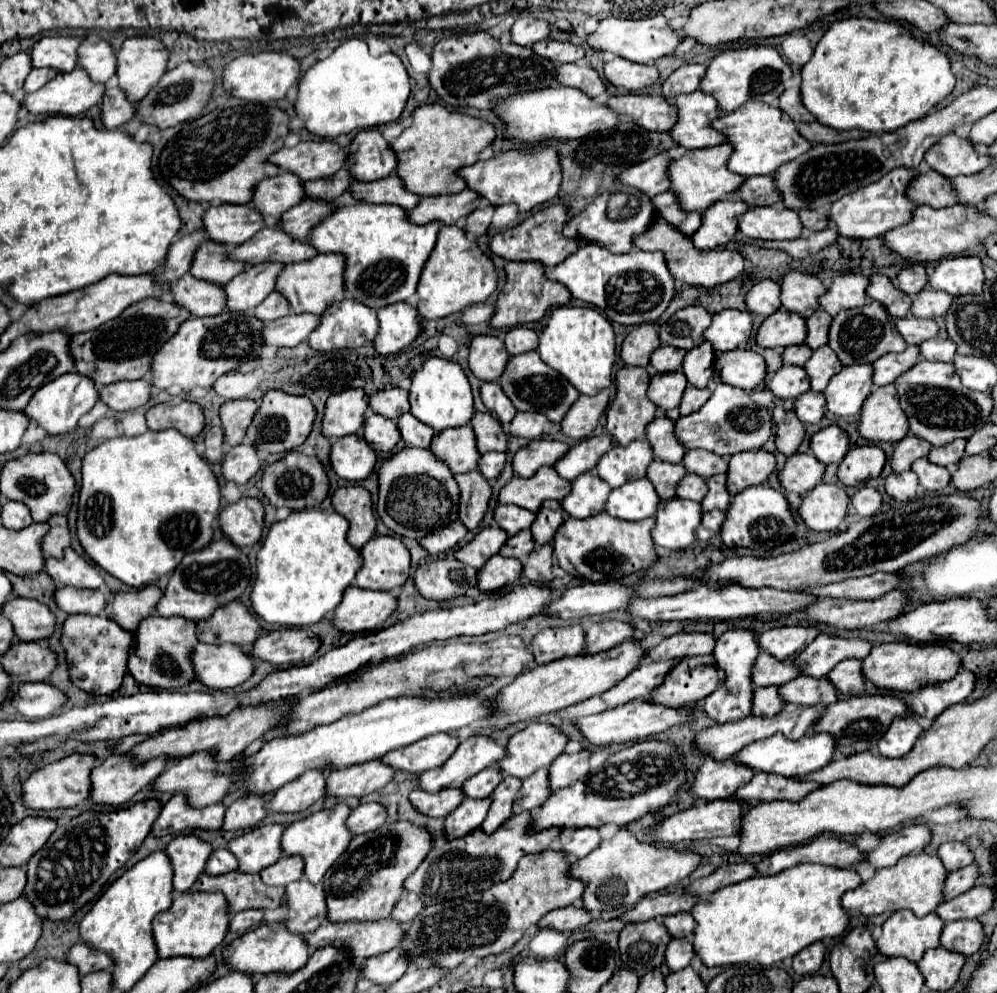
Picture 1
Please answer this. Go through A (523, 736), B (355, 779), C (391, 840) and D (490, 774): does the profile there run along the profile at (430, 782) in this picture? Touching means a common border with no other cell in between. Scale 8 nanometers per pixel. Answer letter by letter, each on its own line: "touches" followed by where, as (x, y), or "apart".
A: touches (500, 756)
B: apart
C: apart
D: touches (477, 773)

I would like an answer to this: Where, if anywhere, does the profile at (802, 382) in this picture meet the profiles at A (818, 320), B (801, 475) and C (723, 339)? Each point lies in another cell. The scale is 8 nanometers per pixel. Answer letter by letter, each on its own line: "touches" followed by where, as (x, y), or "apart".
A: apart
B: apart
C: apart

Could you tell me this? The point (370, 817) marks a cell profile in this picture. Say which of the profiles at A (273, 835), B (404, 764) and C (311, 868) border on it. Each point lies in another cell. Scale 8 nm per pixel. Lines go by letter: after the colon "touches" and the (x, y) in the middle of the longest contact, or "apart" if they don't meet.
A: apart
B: apart
C: touches (347, 825)

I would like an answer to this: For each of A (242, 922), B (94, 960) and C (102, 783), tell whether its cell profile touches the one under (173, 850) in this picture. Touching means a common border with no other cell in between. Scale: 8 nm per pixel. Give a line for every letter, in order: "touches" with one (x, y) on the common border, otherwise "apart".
A: apart
B: apart
C: apart

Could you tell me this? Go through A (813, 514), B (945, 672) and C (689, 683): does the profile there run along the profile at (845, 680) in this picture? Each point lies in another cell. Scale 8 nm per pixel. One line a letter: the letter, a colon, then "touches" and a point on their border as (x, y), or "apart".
A: apart
B: touches (861, 673)
C: apart

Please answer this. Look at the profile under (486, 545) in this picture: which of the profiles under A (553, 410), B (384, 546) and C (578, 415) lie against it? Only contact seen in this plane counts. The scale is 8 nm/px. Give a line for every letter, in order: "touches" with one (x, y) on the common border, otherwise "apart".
A: apart
B: apart
C: apart

